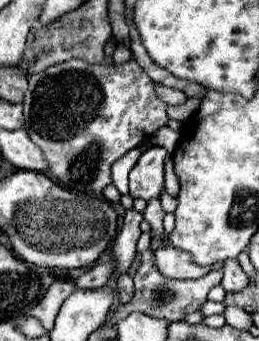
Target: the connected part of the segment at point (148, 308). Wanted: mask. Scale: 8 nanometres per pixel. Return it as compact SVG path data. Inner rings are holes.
M144 262L140 264L136 276L134 276L134 298L130 300L130 304L120 304L116 314L114 314L114 322L118 318L124 318L126 314L138 310L138 312L144 312L148 314L150 318L164 318L164 320L170 320L170 322L176 322L176 320L184 320L188 314L192 312L198 312L202 308L202 304L206 302L206 294L218 286L222 280L222 268L220 270L212 270L210 274L198 278L198 280L170 280L166 276L162 276L158 272L158 268L154 268L154 262Z

